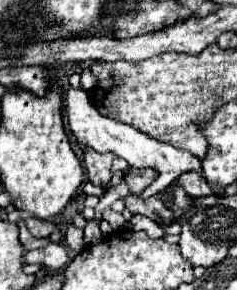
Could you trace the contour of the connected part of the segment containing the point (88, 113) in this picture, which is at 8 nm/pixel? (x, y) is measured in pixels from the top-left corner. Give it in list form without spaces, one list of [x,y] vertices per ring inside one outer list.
[[[63,85],[61,91],[65,93],[63,97],[63,103],[67,103],[67,117],[69,117],[69,127],[71,131],[75,133],[81,149],[83,147],[91,147],[95,151],[111,151],[115,153],[117,157],[125,159],[131,167],[153,167],[159,171],[160,176],[157,181],[154,181],[151,186],[148,186],[140,194],[143,199],[149,198],[151,195],[163,191],[169,183],[173,183],[183,171],[197,171],[201,173],[201,161],[193,155],[189,155],[189,151],[183,151],[183,149],[177,149],[169,143],[161,143],[149,135],[145,135],[143,131],[137,131],[133,125],[127,125],[127,123],[121,123],[121,121],[115,121],[115,119],[109,119],[109,117],[103,117],[91,103],[89,95],[83,91],[83,89],[75,89],[71,85]]]

